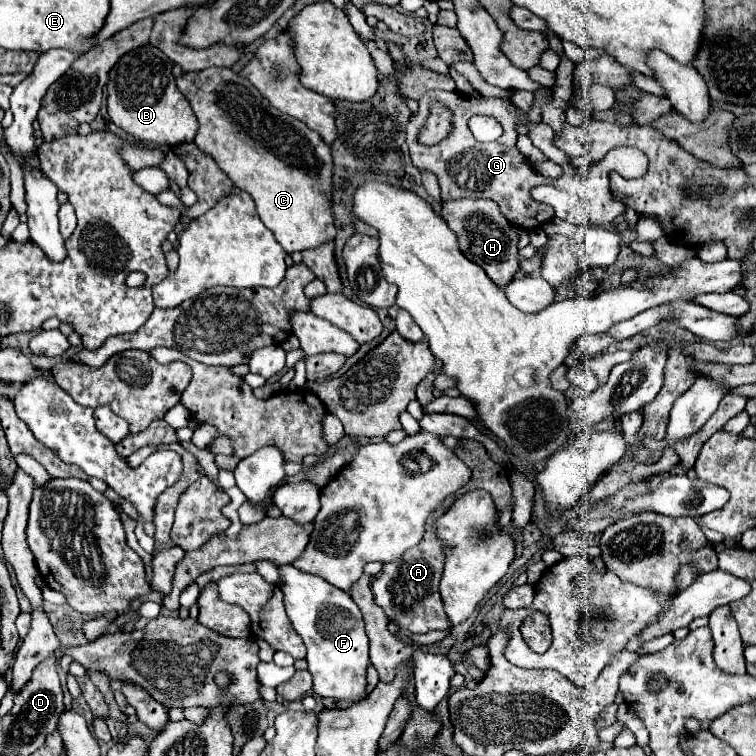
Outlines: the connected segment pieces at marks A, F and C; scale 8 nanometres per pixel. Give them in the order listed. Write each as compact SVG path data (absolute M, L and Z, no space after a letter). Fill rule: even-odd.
M425 532L423 540L409 548L401 560L393 560L383 564L383 570L371 578L371 592L375 596L375 604L381 606L391 622L411 634L425 634L431 630L449 630L449 618L445 618L445 610L441 604L441 596L437 592L439 580L443 576L443 552L439 548L439 540L433 532Z
M285 564L279 566L279 586L285 594L287 616L307 646L309 672L313 676L311 692L315 696L331 696L345 700L361 700L367 696L365 668L369 666L369 640L365 634L365 622L359 606L347 592L333 588L329 582L299 572Z
M207 68L201 72L185 72L177 78L179 92L189 100L197 120L199 132L195 144L219 164L219 168L231 178L231 182L253 196L261 222L273 232L275 240L291 254L309 248L317 248L335 238L331 190L333 190L333 160L329 146L309 130L303 122L275 110L265 96L249 84L243 76L231 68Z

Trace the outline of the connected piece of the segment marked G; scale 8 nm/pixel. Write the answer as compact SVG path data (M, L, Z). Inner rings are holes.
M445 90L425 92L425 96L421 96L421 100L419 100L419 110L415 114L411 114L411 118L409 118L407 146L411 152L413 166L437 176L443 202L455 200L455 198L489 198L489 200L497 202L501 214L513 226L523 228L523 230L533 230L533 228L547 224L553 218L551 206L545 206L531 198L531 190L539 184L547 184L549 180L543 178L535 168L531 168L515 146L515 142L517 142L517 132L515 132L517 118L513 116L515 110L519 110L519 108L515 108L511 102L499 100L499 98L467 98L461 92L445 92ZM433 100L439 100L453 110L453 130L443 142L439 142L435 146L421 146L417 142L417 132L421 128L421 124L425 122L425 118L429 116L429 106ZM473 114L487 114L487 116L493 116L495 120L499 120L499 124L503 126L503 136L499 140L487 142L487 144L477 142L467 126L467 122Z

